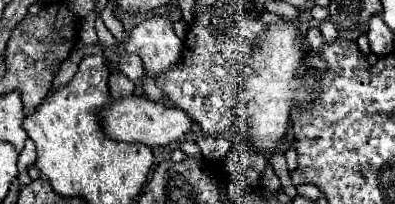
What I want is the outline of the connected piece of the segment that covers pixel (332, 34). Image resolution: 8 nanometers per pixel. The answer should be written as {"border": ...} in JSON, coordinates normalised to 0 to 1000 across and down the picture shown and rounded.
{"border":[[[815,98],[810,157],[815,157],[815,176],[820,176],[820,206],[825,206],[825,216],[846,216],[846,206],[851,206],[851,186],[856,186],[856,157],[851,157],[851,137],[835,118],[835,98]]]}

